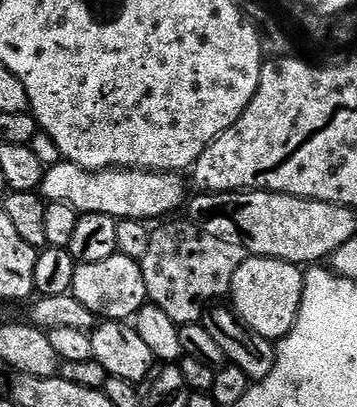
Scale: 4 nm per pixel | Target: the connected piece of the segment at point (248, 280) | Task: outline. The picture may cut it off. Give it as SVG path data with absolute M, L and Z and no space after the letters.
M248 256L233 276L230 305L239 319L253 332L257 332L257 336L272 340L283 338L293 328L299 315L303 275L304 271L294 262Z

